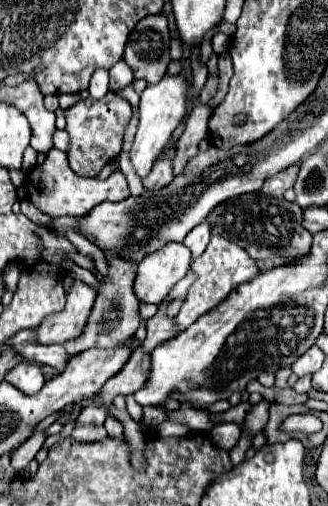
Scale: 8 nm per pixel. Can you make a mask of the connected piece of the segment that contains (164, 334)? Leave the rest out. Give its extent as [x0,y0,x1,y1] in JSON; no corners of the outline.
[143,299,175,353]

